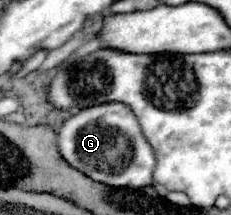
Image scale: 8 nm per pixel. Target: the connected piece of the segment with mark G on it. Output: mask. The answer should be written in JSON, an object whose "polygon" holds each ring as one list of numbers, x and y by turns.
{"polygon":[[122,102,82,108,68,116,58,128,58,152,72,168,80,170,96,182,134,190,154,184,154,150,142,136,140,124,132,108]]}

